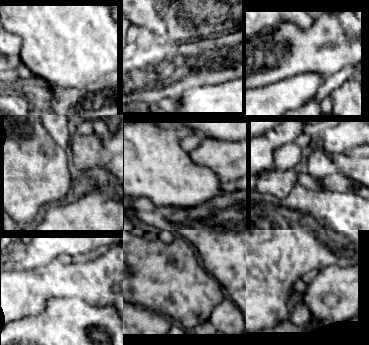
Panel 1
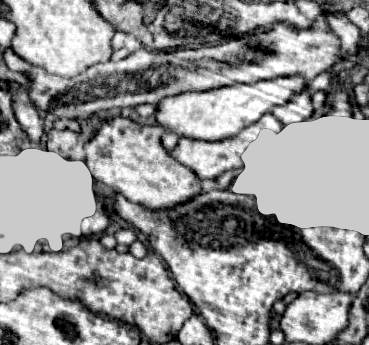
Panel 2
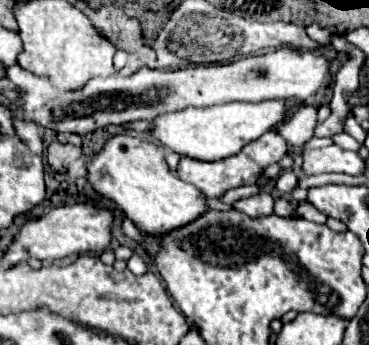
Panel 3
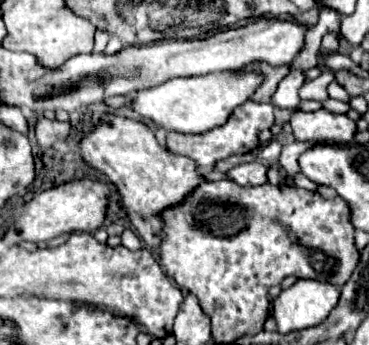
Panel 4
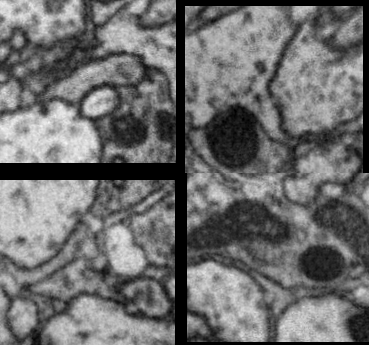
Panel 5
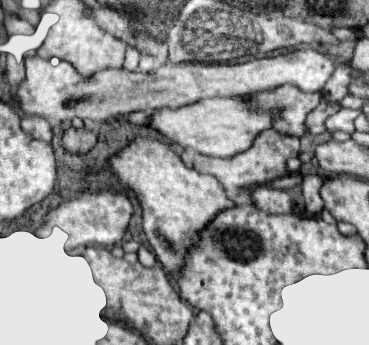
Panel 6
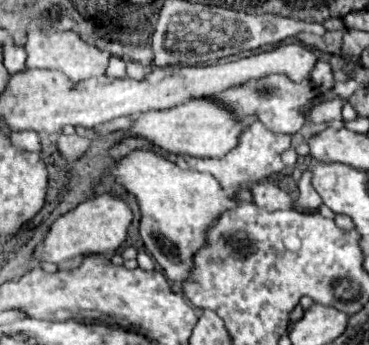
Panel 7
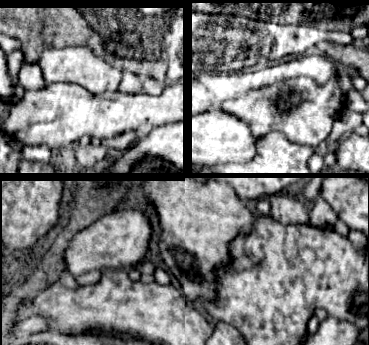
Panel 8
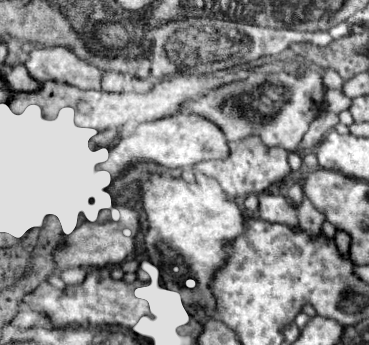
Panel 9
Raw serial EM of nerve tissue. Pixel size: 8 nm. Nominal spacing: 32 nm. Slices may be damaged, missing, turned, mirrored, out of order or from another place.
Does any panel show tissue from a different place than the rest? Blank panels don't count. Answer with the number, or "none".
5

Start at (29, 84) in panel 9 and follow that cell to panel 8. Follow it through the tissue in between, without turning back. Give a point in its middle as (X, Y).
(31, 78)

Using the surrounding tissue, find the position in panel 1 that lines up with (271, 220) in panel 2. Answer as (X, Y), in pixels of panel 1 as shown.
(302, 218)

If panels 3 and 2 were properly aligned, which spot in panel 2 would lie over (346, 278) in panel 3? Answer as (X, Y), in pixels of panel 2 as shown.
(347, 257)

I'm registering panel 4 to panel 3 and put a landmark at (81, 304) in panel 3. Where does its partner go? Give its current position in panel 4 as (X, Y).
(77, 282)

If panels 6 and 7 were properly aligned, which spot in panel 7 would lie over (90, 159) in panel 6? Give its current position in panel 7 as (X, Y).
(83, 166)

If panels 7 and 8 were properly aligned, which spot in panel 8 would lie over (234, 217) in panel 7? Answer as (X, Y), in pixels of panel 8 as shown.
(249, 228)

